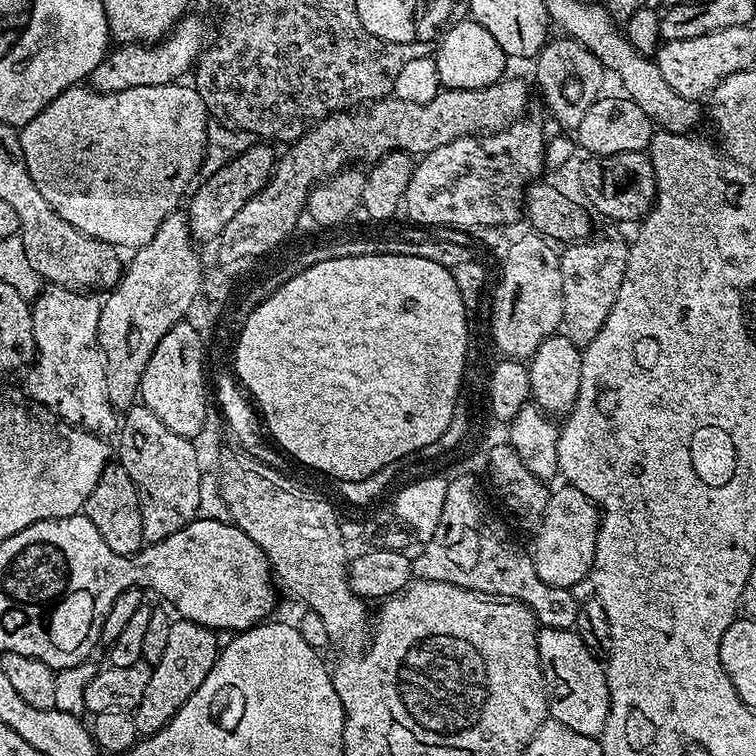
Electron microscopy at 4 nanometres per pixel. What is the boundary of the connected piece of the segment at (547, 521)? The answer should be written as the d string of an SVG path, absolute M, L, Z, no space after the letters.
M563 486L551 493L546 502L544 517L540 520L536 532L536 545L530 548L534 562L534 570L538 570L538 578L546 582L546 586L575 589L589 579L594 562L596 539L600 529L601 509L582 490L571 486Z

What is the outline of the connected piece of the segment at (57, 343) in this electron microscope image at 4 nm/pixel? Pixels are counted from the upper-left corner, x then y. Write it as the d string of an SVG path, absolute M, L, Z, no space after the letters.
M48 286L40 292L31 305L36 358L27 373L29 376L25 378L24 384L41 409L47 410L66 424L73 424L75 428L82 428L86 432L96 433L101 438L108 438L111 437L112 431L112 435L117 431L118 412L108 402L104 356L96 343L100 305L101 301L95 300L92 294L75 292L73 288Z

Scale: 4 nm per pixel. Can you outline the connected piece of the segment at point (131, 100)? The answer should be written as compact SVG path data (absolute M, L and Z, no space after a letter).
M177 82L162 86L138 86L138 90L122 90L118 94L106 94L105 96L101 92L92 91L91 87L77 86L68 88L61 96L54 98L54 102L50 102L50 106L43 108L30 123L19 129L26 166L30 170L30 178L34 178L34 186L38 186L38 190L42 190L42 198L46 198L46 202L50 202L50 206L54 206L54 210L58 210L58 214L62 218L66 218L66 222L70 222L70 226L82 230L82 234L90 234L117 249L135 250L146 242L150 242L150 238L154 238L154 234L158 234L158 226L162 226L162 222L167 216L181 207L182 201L189 191L188 183L192 179L194 179L193 181L197 179L204 160L210 117L202 98L196 93L195 87L188 85L187 88L186 85L187 83Z

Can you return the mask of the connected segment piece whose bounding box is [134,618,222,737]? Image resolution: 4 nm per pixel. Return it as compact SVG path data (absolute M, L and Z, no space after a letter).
M180 618L173 623L166 650L163 651L162 658L152 665L146 694L142 694L142 702L138 702L134 713L141 737L153 736L165 728L172 716L182 710L190 694L194 694L194 690L198 690L198 686L206 682L206 674L210 674L222 647L221 641L216 641L216 636L213 629L193 620Z

